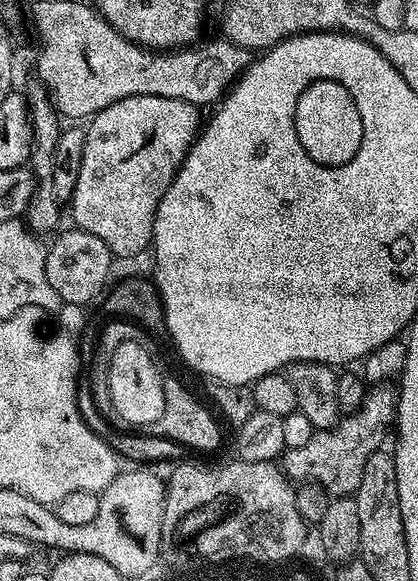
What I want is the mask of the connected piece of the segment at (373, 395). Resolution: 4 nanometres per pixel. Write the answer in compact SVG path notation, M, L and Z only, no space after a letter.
M377 383L369 386L365 393L365 399L361 407L337 421L333 427L325 431L313 430L310 441L306 445L301 445L298 449L287 449L282 456L282 470L289 479L297 484L317 483L323 491L327 491L332 497L352 497L355 496L358 485L362 485L362 469L366 469L366 461L375 451L381 450L385 446L384 438L389 438L396 422L396 400L398 391L392 383Z

